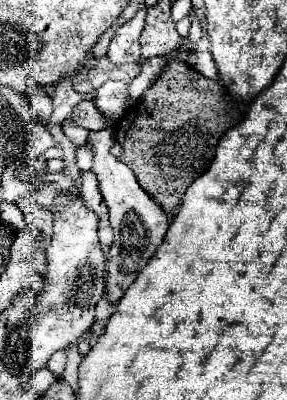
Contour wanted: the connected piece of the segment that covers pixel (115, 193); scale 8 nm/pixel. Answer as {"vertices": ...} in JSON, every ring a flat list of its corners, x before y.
{"vertices":[[98,130,90,132,88,136,88,144,92,144,96,156,92,170,98,176,100,192,110,210,110,226,114,230,114,242,108,254,108,276,106,276,108,304,116,304,120,300,126,288,136,280,136,276,148,264,154,250,162,244,164,234,168,230,168,216,164,216,164,210,136,184,134,172,122,162,118,162,114,156,110,156,110,146,114,142,116,140,112,130]]}

